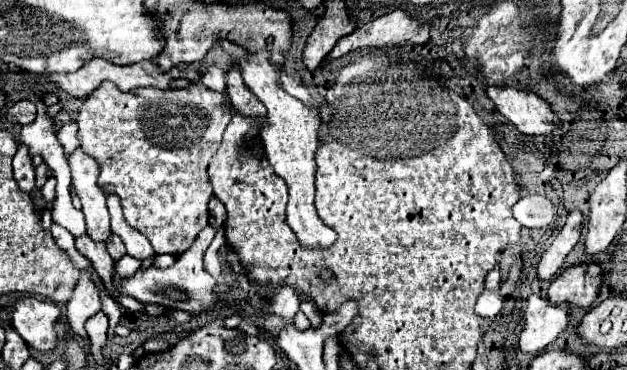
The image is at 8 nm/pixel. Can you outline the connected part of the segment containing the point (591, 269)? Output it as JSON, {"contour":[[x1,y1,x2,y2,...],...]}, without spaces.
{"contour":[[588,262,566,268,550,284,548,298,552,304,590,306,600,294,602,276,604,276,604,268,600,266,600,262]]}

